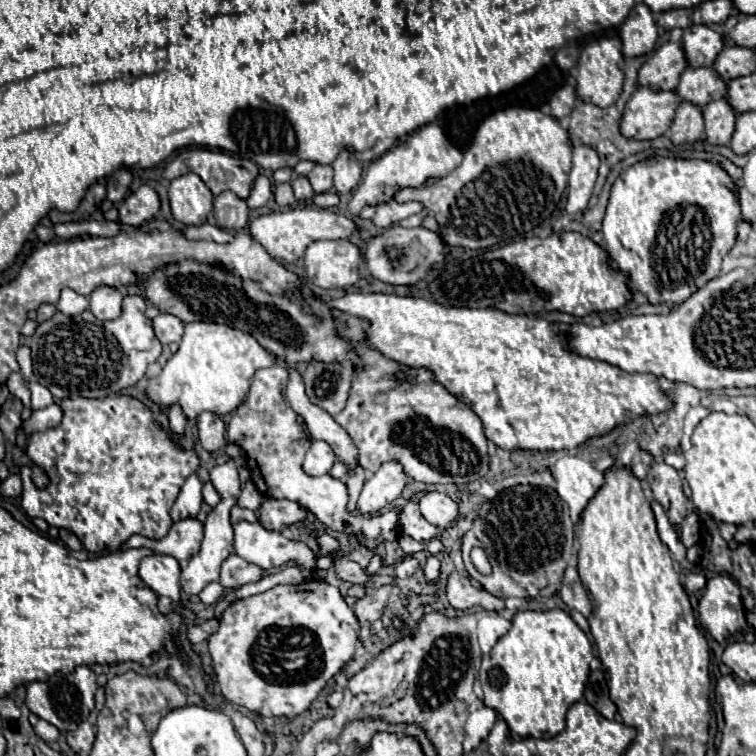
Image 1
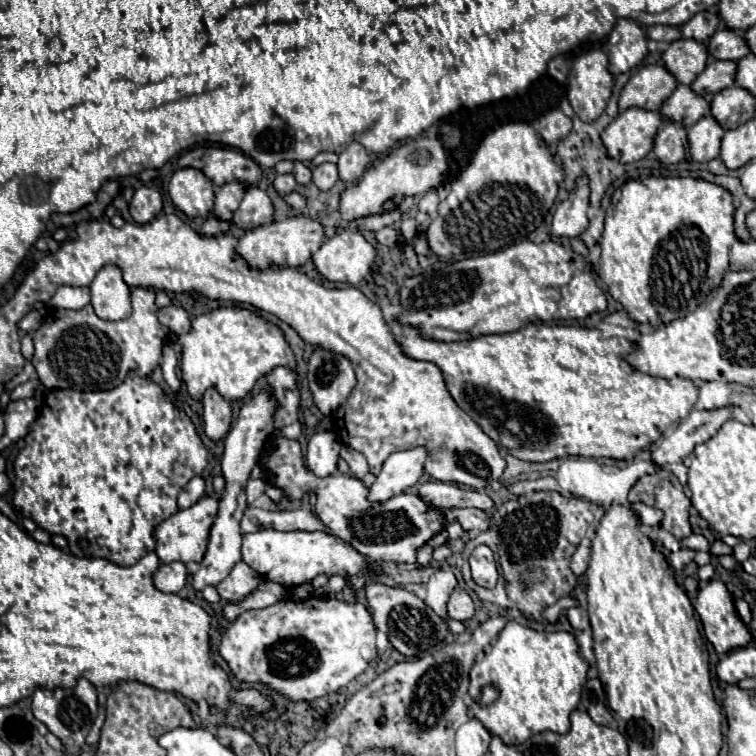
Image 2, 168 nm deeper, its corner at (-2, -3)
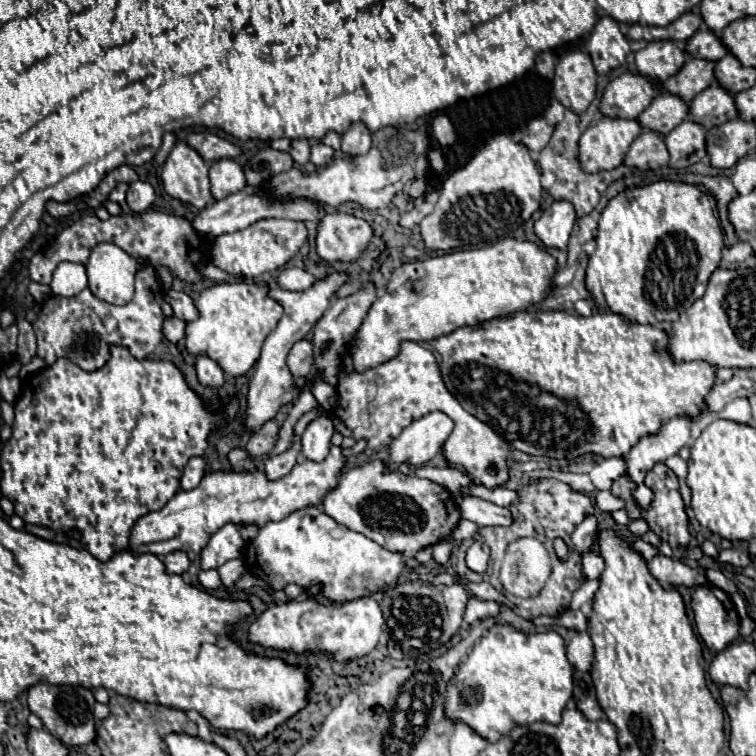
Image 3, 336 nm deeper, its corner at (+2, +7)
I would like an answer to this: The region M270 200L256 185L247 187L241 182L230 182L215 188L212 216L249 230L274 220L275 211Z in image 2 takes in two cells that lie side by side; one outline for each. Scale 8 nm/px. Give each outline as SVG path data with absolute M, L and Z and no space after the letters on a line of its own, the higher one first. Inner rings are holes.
M230 182L230 184L215 188L212 216L219 220L226 220L226 222L233 221L233 216L240 207L246 189L247 185L241 182Z
M249 186L240 203L240 207L233 216L233 224L239 228L249 230L265 222L274 220L275 211L268 194L255 186Z

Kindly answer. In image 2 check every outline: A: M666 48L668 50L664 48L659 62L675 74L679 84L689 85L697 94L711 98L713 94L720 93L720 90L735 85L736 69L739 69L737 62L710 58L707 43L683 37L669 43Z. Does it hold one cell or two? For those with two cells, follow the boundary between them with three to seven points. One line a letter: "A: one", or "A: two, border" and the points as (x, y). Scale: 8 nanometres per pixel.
A: two, border (710, 58), (700, 72), (689, 85)

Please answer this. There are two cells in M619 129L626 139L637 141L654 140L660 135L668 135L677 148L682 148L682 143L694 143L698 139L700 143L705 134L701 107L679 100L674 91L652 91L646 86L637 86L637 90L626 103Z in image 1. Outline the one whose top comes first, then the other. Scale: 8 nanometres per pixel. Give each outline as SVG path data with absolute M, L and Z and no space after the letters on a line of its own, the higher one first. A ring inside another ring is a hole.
M637 86L626 103L619 126L621 134L637 141L668 135L678 104L674 91L652 91L650 87Z
M679 100L673 123L670 125L668 137L677 148L682 148L682 143L694 143L704 139L704 118L702 108L693 103Z

